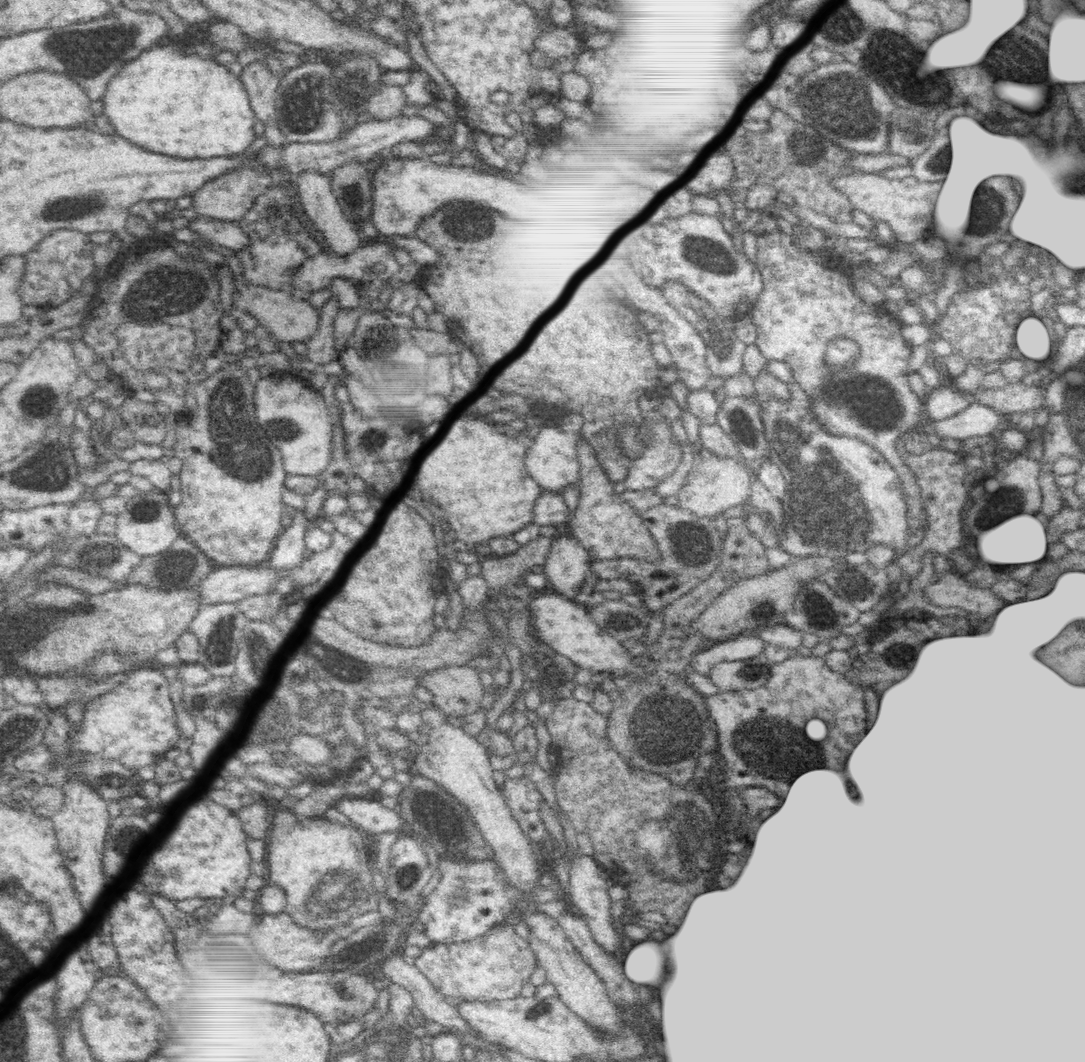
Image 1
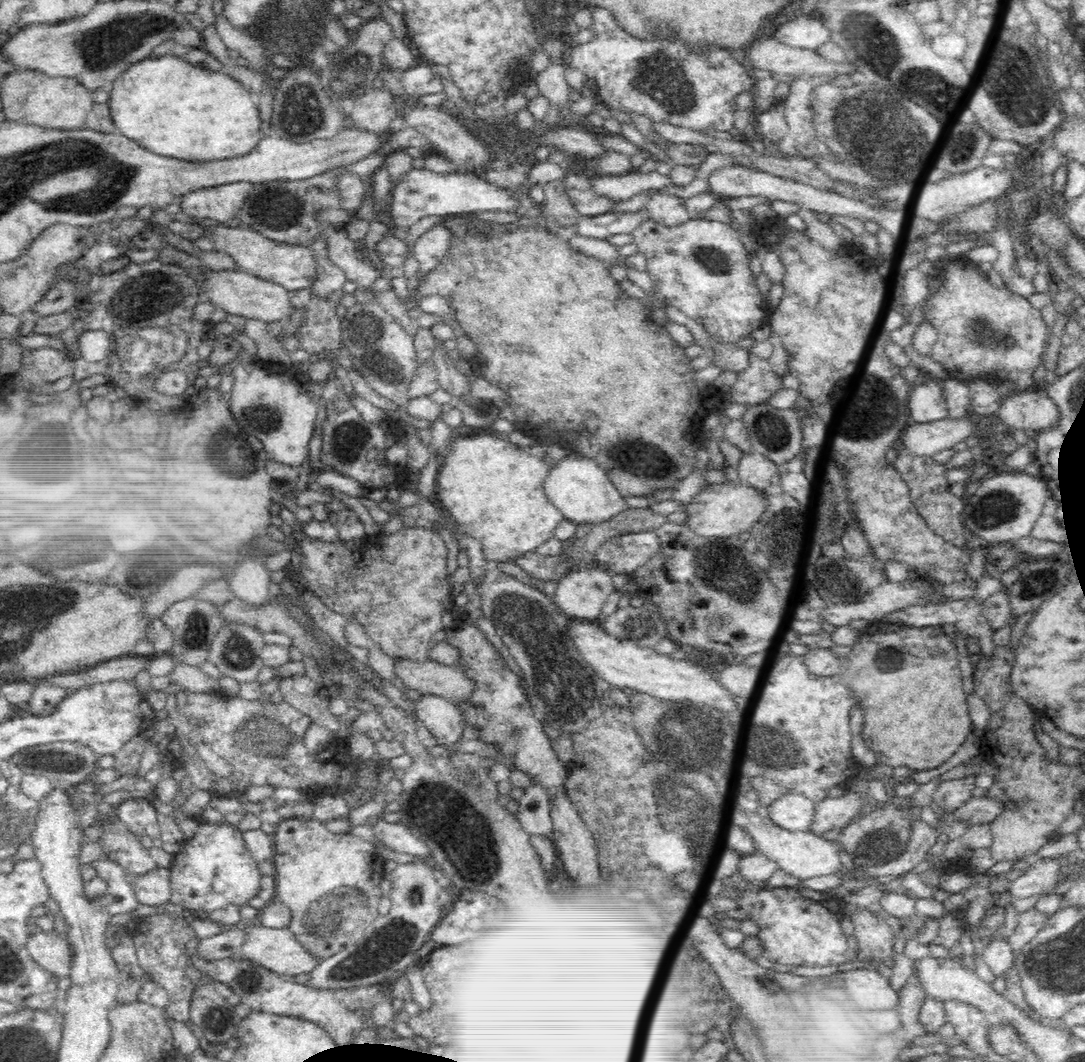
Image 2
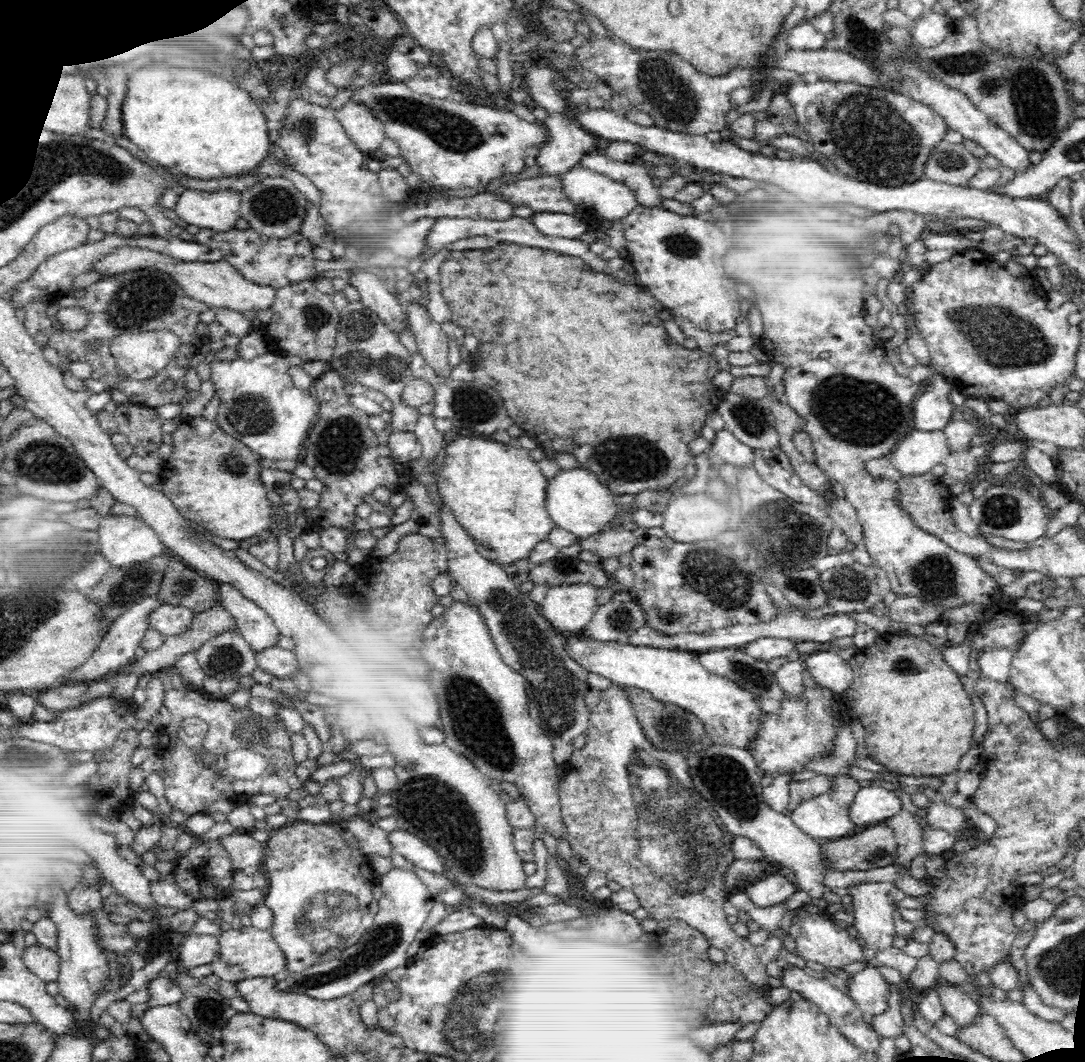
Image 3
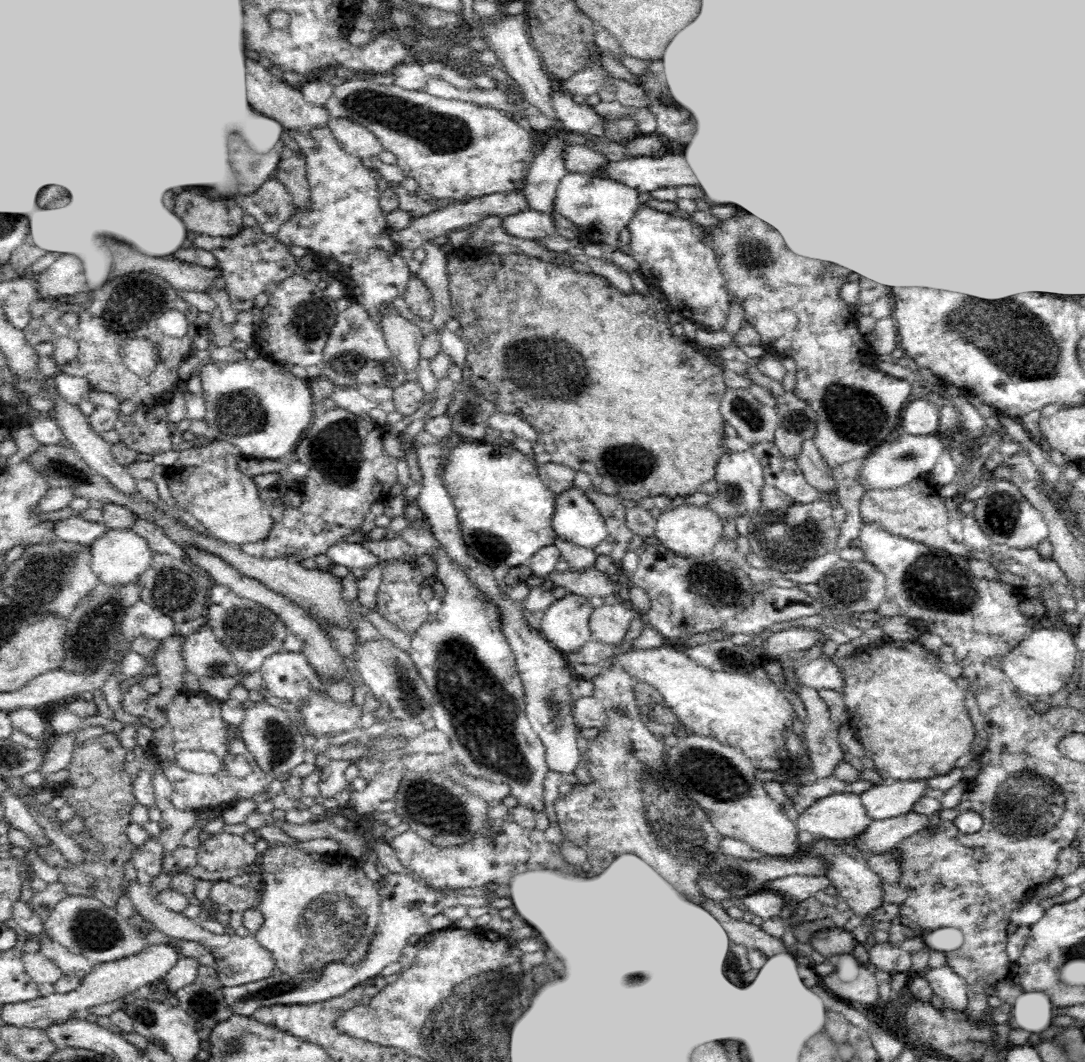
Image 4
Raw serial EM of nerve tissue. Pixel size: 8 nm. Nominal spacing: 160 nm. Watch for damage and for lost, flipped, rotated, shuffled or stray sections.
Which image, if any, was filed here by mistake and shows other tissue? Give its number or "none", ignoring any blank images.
none

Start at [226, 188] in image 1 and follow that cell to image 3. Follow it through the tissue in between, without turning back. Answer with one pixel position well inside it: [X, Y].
[219, 210]

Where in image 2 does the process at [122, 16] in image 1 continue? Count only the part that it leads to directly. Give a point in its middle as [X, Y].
[95, 50]

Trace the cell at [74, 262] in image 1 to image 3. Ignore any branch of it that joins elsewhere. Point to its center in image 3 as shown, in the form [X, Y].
[67, 233]

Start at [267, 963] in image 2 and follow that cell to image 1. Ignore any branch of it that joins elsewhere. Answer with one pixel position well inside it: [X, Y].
[278, 940]

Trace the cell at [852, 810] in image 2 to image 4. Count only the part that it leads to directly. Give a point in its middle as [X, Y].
[886, 800]

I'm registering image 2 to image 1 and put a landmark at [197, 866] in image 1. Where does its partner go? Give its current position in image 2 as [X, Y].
[219, 882]

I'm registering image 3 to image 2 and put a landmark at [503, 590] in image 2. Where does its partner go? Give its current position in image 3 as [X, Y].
[497, 588]

